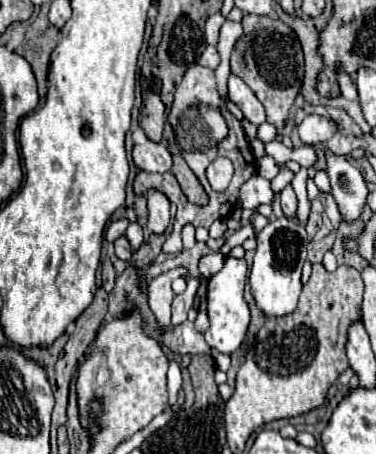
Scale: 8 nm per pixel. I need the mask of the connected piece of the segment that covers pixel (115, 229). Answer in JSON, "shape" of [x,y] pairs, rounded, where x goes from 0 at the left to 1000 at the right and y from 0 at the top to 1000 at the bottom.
{"shape":[[[306,485],[306,489],[295,489],[290,502],[285,502],[285,515],[279,515],[285,533],[306,533],[316,520],[327,520],[332,507],[338,507],[338,493],[343,493],[338,485]]]}

